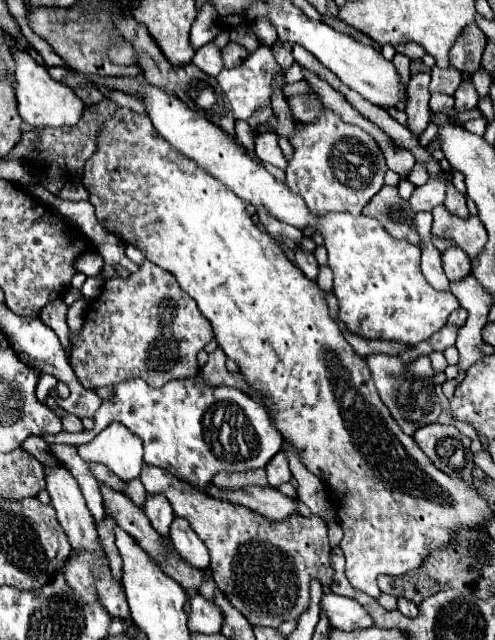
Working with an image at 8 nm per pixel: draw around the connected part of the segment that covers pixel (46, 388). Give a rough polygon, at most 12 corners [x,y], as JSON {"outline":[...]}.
{"outline":[[42,374],[36,390],[38,400],[46,402],[48,392],[58,380]]}

